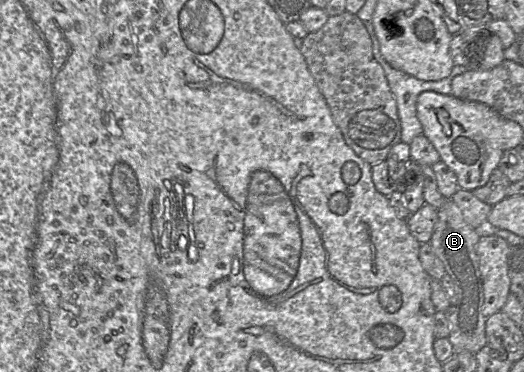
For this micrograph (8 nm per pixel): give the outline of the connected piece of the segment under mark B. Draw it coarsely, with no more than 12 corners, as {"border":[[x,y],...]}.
{"border":[[451,199],[429,243],[457,287],[454,354],[487,345],[479,235]]}

